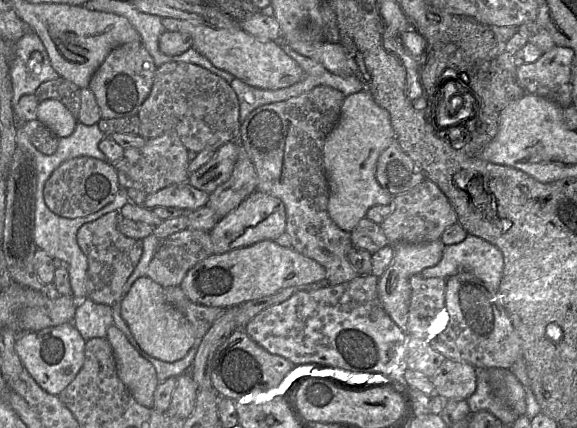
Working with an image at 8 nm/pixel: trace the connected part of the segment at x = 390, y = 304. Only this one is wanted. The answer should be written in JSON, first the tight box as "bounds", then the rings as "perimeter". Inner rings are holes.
{"bounds":[378,240,446,331],"perimeter":[[[439,240],[424,244],[399,243],[394,245],[394,256],[384,274],[378,278],[378,297],[381,306],[403,331],[407,331],[408,311],[411,297],[409,280],[424,269],[435,266],[442,258],[446,245]]]}

